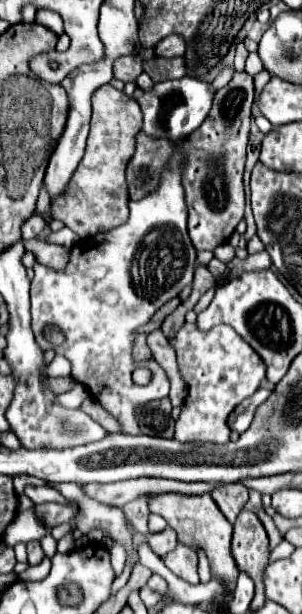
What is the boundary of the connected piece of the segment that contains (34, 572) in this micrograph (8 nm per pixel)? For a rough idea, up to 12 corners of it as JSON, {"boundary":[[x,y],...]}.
{"boundary":[[52,559],[28,567],[18,577],[22,581],[40,581],[50,573]]}

